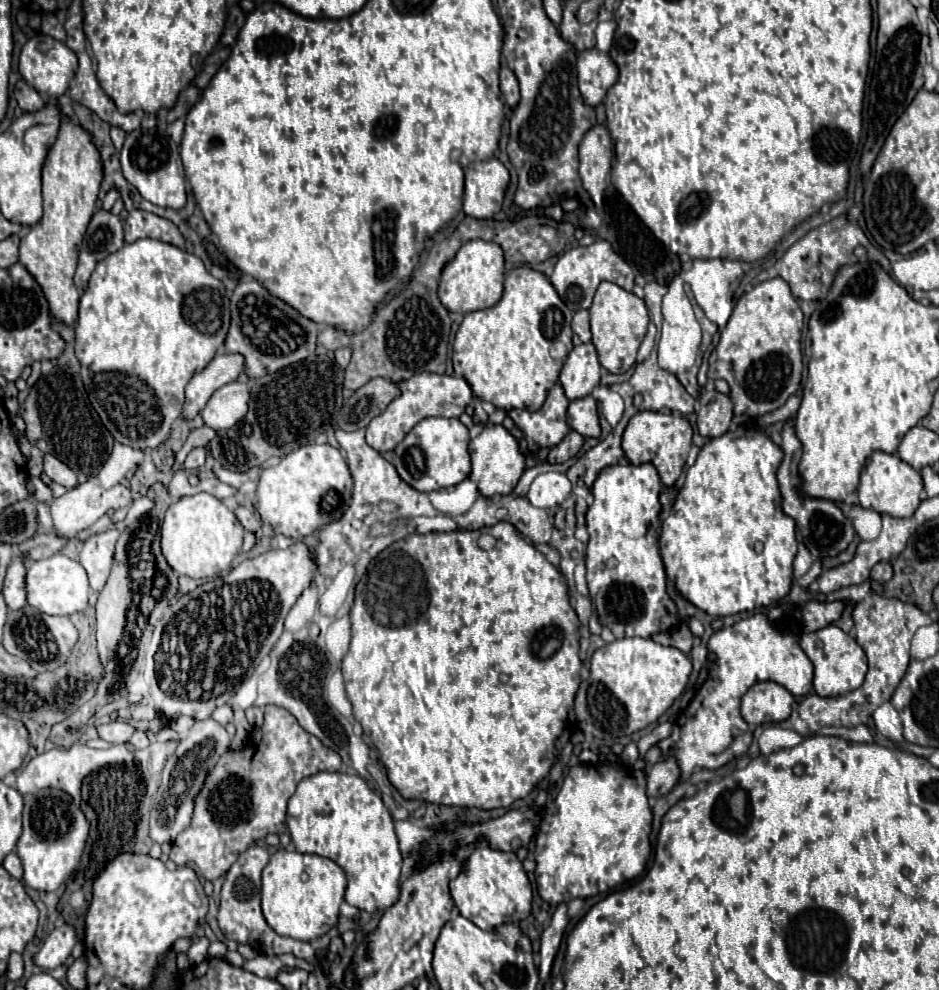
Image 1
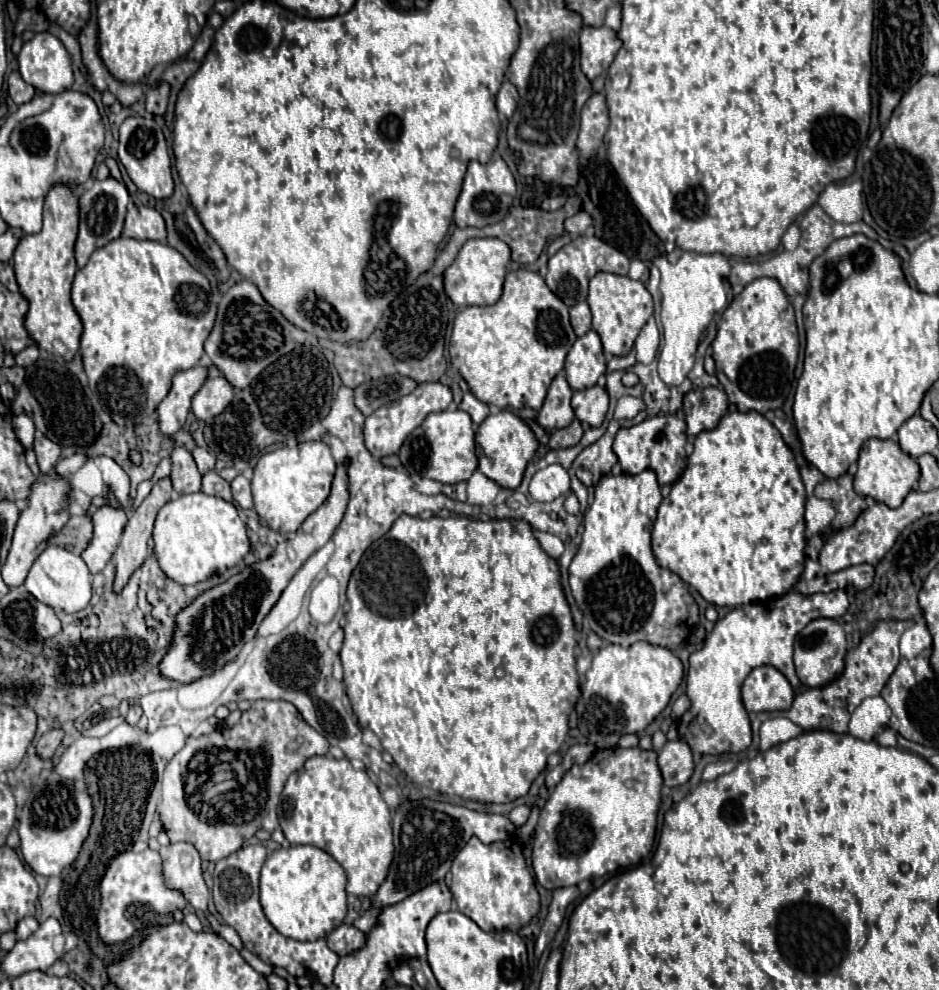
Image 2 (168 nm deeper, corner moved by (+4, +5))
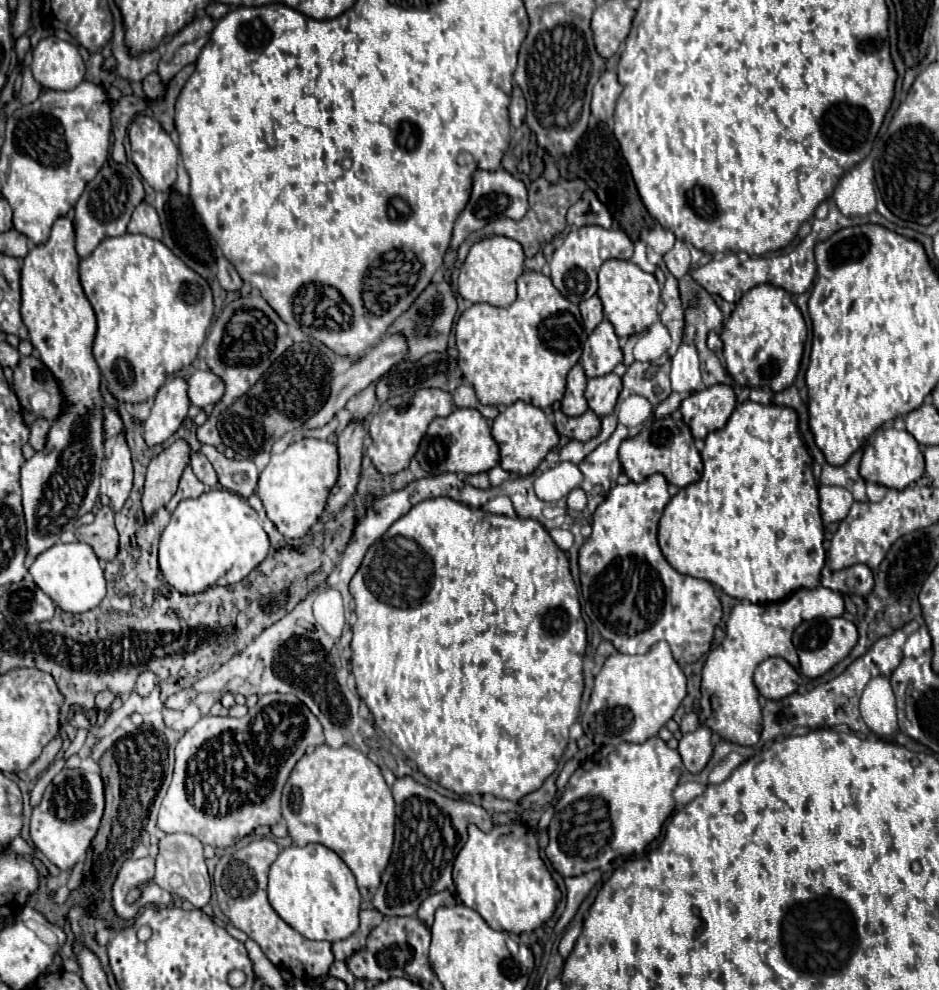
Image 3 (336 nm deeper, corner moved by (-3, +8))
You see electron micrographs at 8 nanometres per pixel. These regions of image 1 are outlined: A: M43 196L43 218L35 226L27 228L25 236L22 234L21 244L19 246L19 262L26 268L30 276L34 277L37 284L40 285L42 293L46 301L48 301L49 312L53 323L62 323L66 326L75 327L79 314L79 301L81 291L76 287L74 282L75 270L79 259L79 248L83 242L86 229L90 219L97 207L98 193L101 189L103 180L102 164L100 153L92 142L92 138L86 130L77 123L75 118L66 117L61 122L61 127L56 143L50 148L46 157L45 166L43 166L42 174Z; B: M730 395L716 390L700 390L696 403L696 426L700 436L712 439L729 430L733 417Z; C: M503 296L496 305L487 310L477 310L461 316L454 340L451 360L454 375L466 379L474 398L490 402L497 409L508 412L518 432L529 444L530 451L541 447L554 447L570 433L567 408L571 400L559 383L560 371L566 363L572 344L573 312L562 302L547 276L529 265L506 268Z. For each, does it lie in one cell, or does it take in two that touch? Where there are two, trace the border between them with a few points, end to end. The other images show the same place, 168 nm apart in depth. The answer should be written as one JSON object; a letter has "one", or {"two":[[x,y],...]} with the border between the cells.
{"A":"one","B":"one","C":{"two":[[558,383],[547,392],[543,404],[534,411],[521,408],[512,408],[507,411]]}}

